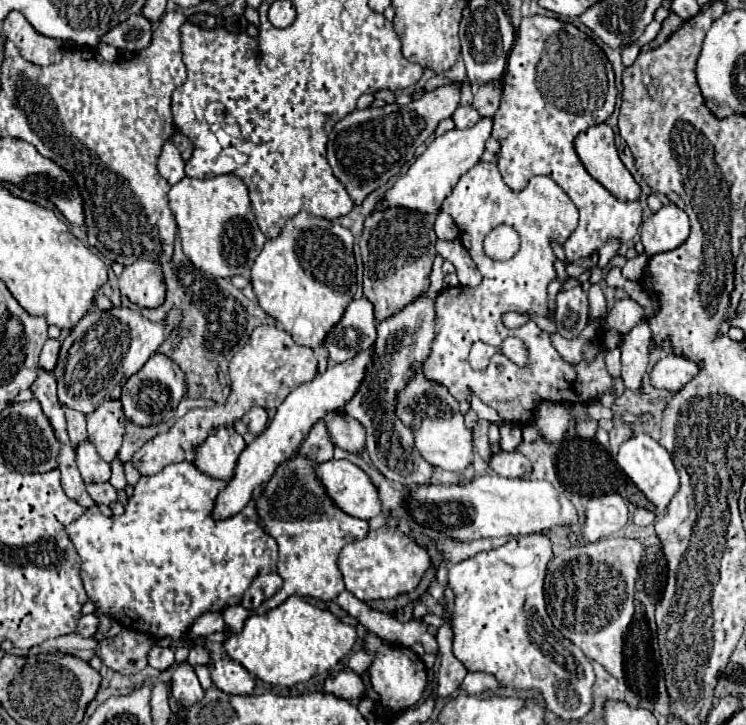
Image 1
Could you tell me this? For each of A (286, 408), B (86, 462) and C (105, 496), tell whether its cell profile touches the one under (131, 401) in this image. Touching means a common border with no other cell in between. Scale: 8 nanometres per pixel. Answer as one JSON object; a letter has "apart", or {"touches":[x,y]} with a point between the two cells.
{"A":"apart","B":"apart","C":"apart"}

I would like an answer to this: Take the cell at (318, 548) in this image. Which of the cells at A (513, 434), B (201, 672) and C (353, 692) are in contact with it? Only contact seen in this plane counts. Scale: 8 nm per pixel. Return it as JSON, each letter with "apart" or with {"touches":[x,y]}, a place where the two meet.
{"A":"apart","B":"apart","C":"apart"}

